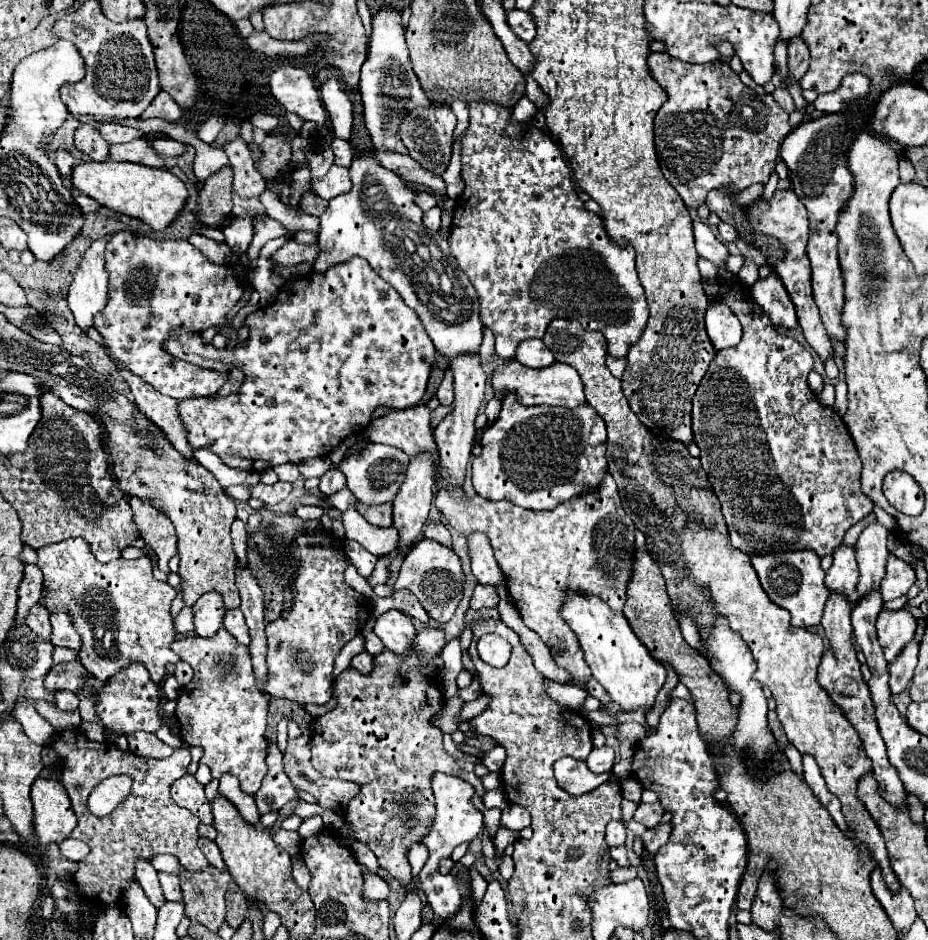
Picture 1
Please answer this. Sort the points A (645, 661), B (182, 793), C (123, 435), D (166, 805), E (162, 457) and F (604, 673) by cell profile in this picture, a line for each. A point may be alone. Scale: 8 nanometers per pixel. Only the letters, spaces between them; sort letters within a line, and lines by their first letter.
A F
B
C E
D

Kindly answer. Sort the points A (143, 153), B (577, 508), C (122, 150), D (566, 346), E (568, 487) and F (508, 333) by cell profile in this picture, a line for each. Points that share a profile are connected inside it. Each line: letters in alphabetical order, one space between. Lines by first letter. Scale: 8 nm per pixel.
A C
B
D
E
F

